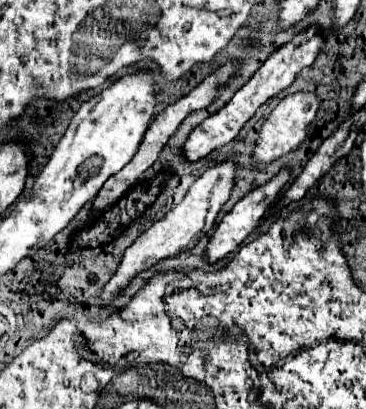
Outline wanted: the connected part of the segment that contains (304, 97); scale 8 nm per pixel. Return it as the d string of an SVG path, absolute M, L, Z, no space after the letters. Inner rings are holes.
M294 92L286 98L280 100L280 104L272 110L272 114L268 116L268 120L262 126L258 144L254 148L254 160L252 166L262 166L272 162L274 158L298 148L298 144L306 138L306 128L308 124L314 120L316 112L320 108L320 98L314 92Z

